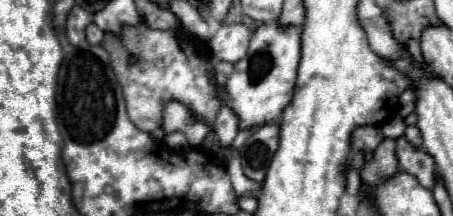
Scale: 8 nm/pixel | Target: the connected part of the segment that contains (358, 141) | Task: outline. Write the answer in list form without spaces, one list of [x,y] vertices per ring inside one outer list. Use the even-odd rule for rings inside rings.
[[[367,125],[367,127],[359,127],[353,133],[353,149],[355,151],[373,151],[379,143],[383,141],[383,131],[379,125]]]

